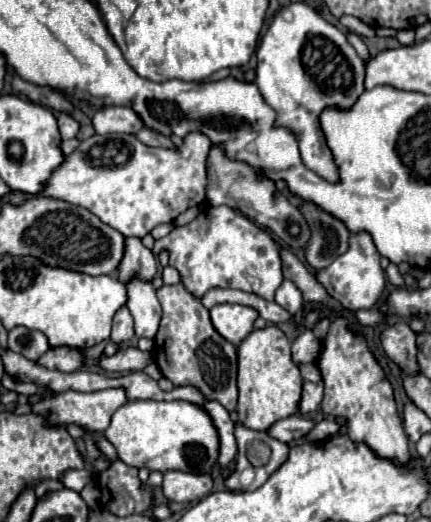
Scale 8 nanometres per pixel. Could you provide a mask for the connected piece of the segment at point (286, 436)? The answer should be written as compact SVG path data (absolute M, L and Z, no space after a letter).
M295 414L295 416L291 416L291 418L283 418L283 420L275 422L275 424L267 430L267 434L269 434L271 438L275 438L275 440L289 442L289 440L295 440L295 438L303 436L305 432L309 432L311 426L313 426L317 420L321 420L321 414L317 414L315 418L303 418L303 416Z

